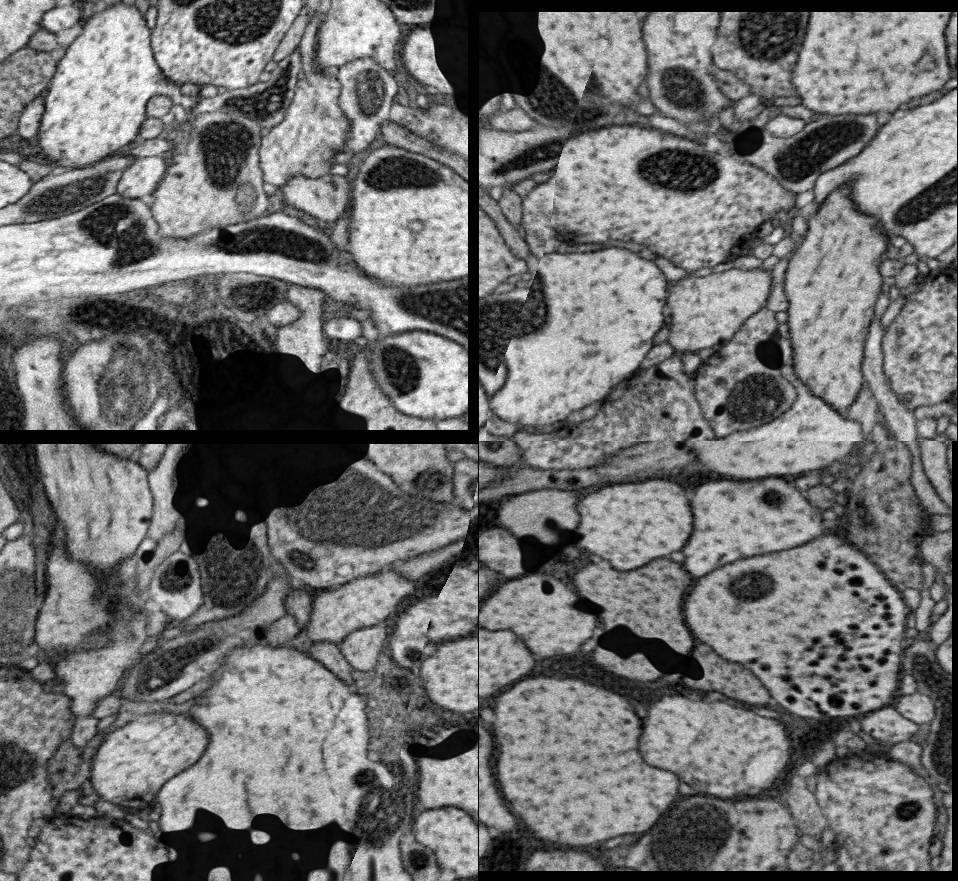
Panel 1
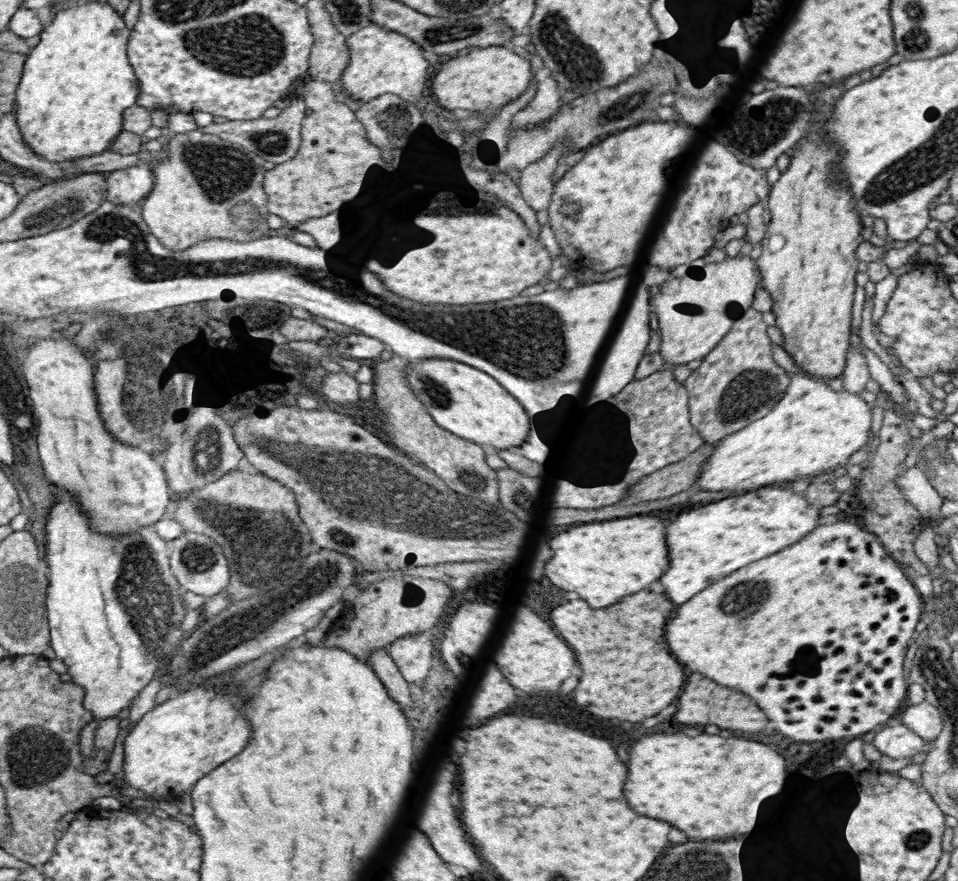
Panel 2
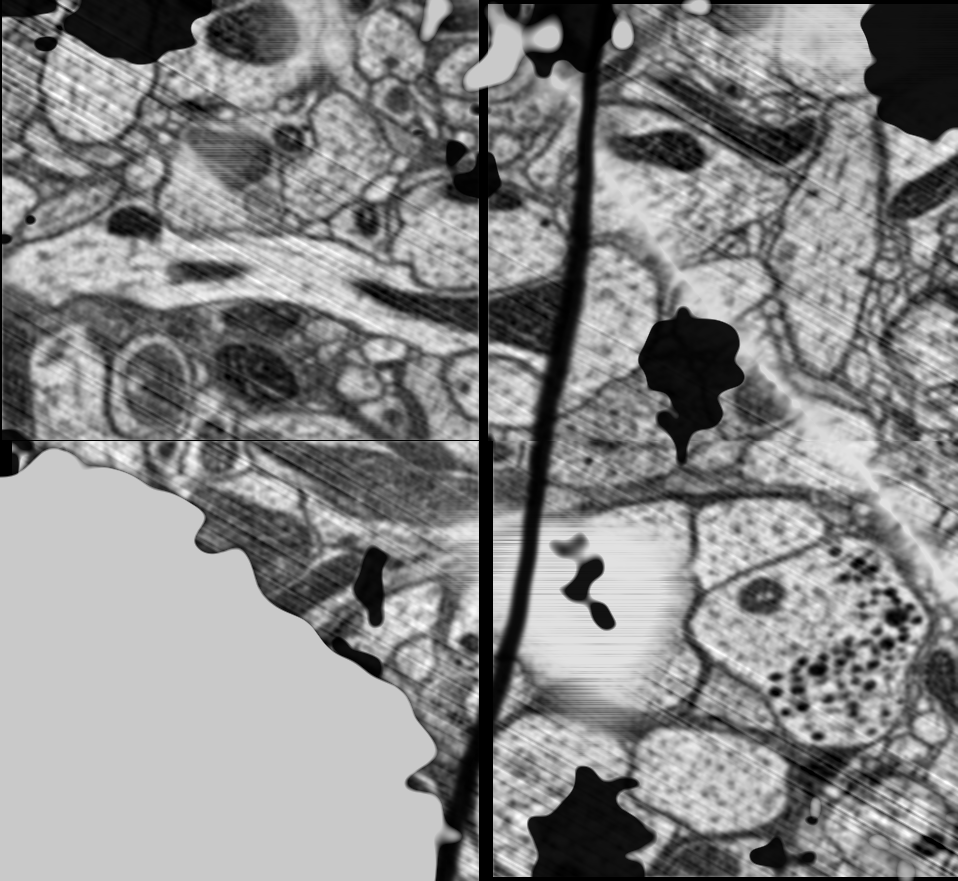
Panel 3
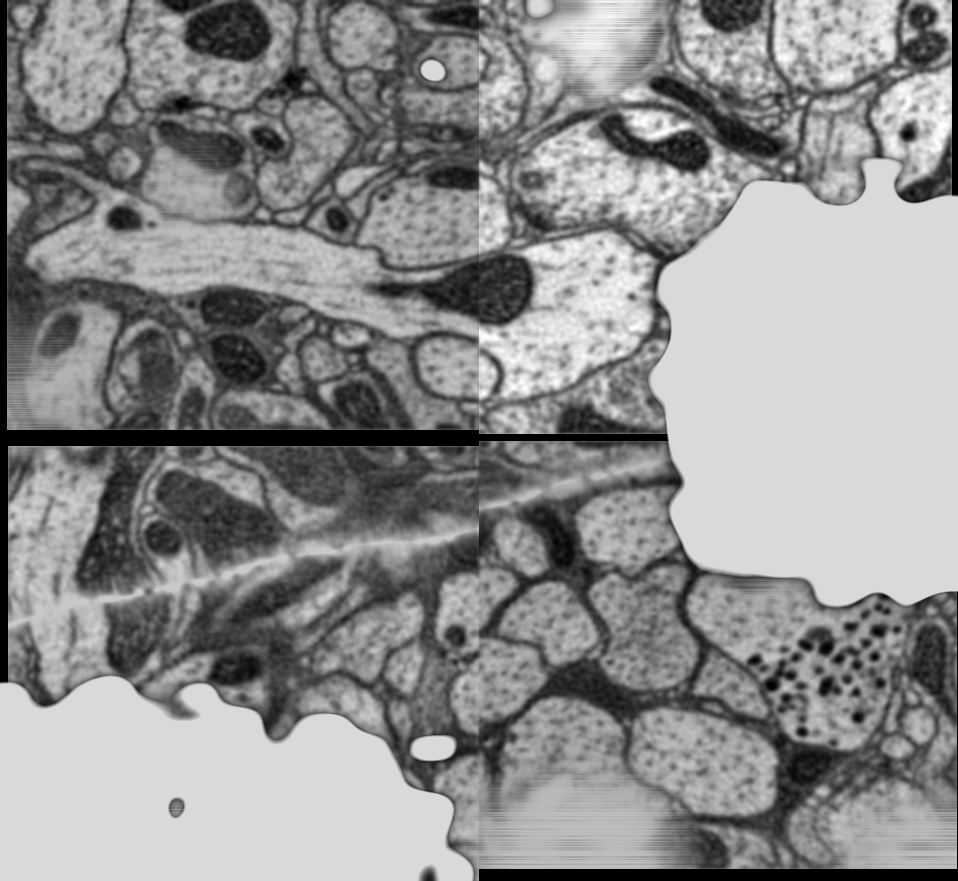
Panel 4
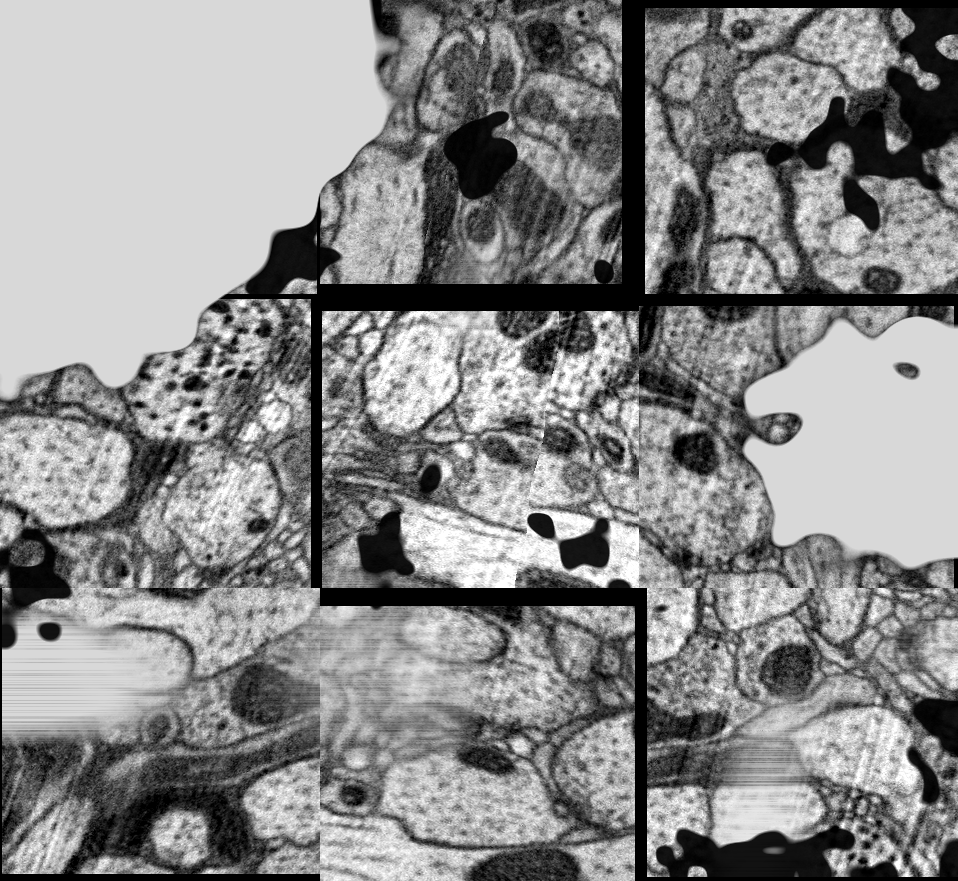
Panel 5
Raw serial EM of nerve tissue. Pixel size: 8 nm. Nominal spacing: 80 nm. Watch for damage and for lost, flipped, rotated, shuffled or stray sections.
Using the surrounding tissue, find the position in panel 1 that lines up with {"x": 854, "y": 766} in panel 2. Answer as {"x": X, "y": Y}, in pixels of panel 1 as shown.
{"x": 849, "y": 742}

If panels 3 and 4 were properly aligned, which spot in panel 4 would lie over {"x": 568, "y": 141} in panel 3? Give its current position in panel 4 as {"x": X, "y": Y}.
{"x": 521, "y": 127}

